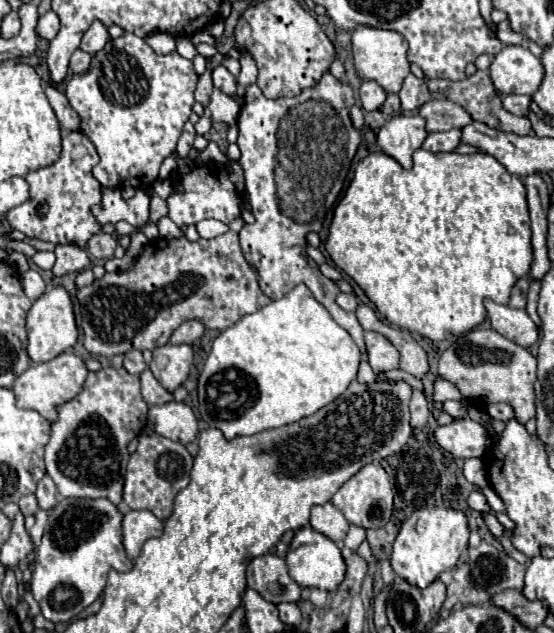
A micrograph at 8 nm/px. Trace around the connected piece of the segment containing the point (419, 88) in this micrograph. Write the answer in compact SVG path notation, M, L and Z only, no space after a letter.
M408 74L398 96L402 102L402 110L418 110L420 104L430 100L430 90L426 86L426 80L420 80L414 74Z

